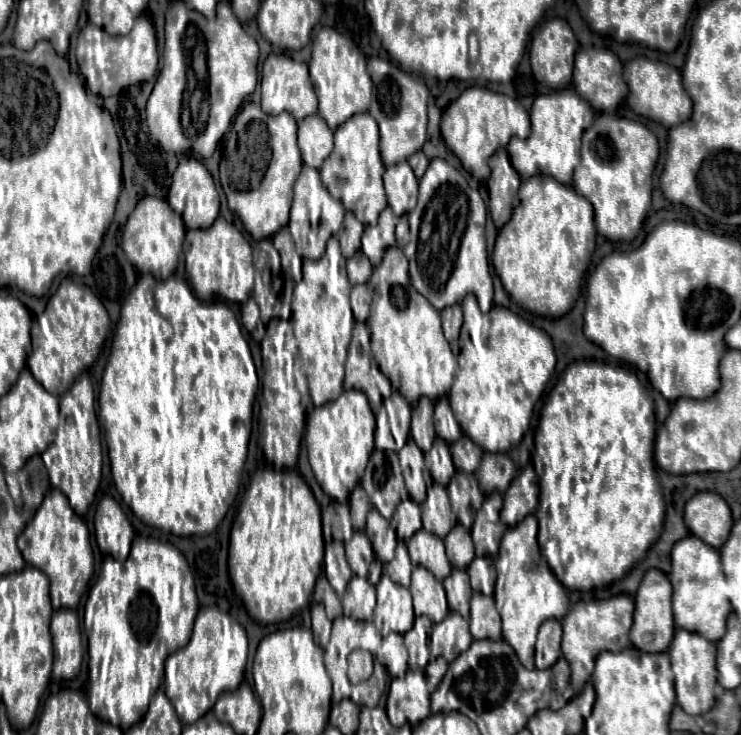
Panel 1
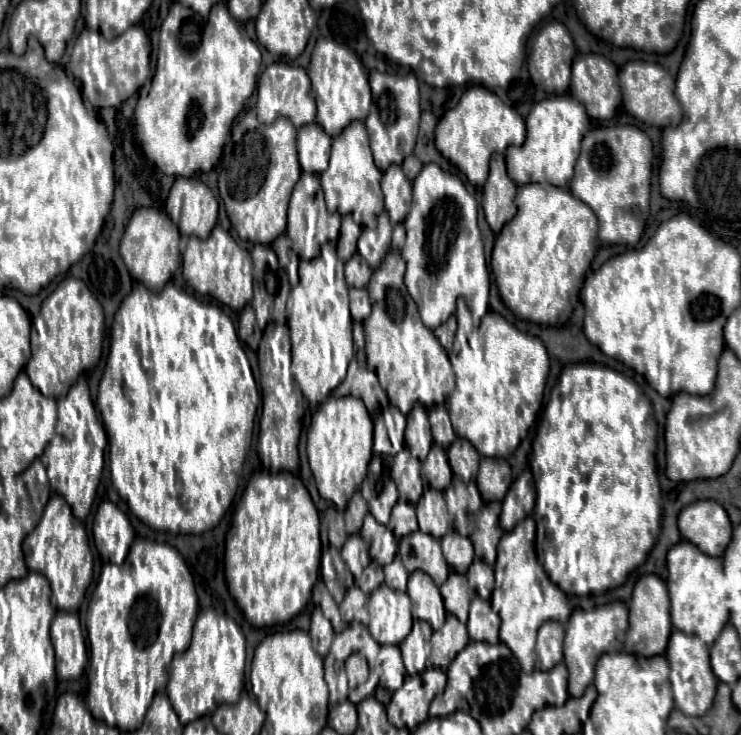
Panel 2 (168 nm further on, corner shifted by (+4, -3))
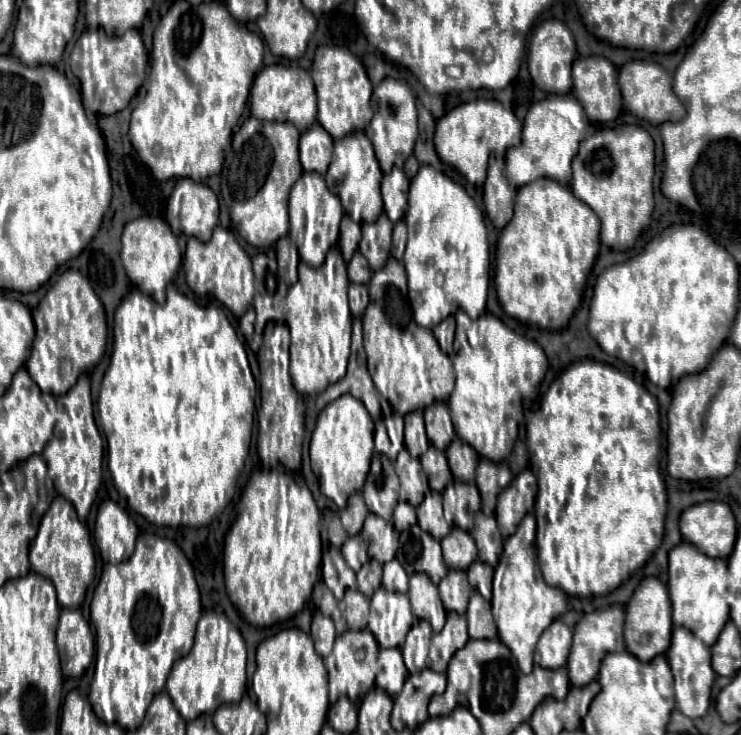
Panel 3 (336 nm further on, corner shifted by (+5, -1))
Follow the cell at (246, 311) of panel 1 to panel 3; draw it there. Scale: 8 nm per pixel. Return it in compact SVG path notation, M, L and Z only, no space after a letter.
M249 308L247 314L239 320L239 332L241 332L245 338L251 338L251 336L253 336L253 324L255 324L255 310Z

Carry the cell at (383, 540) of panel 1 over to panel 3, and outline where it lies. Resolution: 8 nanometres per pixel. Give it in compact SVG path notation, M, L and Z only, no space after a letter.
M369 514L363 524L361 536L369 543L370 558L385 564L395 557L399 548L399 534L391 522L381 520L377 514Z

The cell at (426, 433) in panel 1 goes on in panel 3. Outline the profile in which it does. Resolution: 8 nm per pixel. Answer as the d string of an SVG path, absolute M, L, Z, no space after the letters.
M415 410L405 416L405 446L411 452L411 456L419 458L427 452L429 440L425 434L425 424L423 424L423 412Z

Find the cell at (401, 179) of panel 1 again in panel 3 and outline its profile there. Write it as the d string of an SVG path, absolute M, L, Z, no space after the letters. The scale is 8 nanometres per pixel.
M393 168L393 172L385 174L381 180L381 196L385 204L385 214L391 222L399 222L407 212L407 192L409 192L409 178L403 170Z

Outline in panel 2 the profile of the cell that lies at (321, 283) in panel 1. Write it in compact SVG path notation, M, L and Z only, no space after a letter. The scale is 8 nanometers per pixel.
M326 242L322 246L322 252L318 258L300 262L300 284L290 292L290 298L286 304L286 316L288 316L290 338L292 338L292 372L294 372L294 380L298 378L296 386L300 388L300 392L310 404L318 406L344 380L348 362L354 356L353 320L349 309L349 289L344 277L344 263L338 258L336 246L332 242Z

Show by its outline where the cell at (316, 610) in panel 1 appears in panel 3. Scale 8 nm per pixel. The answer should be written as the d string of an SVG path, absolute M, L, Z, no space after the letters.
M315 612L313 624L311 624L311 638L315 642L315 652L319 656L329 656L333 642L335 642L335 626L333 620L321 612Z

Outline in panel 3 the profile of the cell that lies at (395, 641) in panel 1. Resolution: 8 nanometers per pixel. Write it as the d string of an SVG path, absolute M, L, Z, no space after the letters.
M399 648L381 650L379 664L381 664L381 672L377 674L377 686L383 688L391 696L399 694L407 678L407 668L401 660L401 650Z

